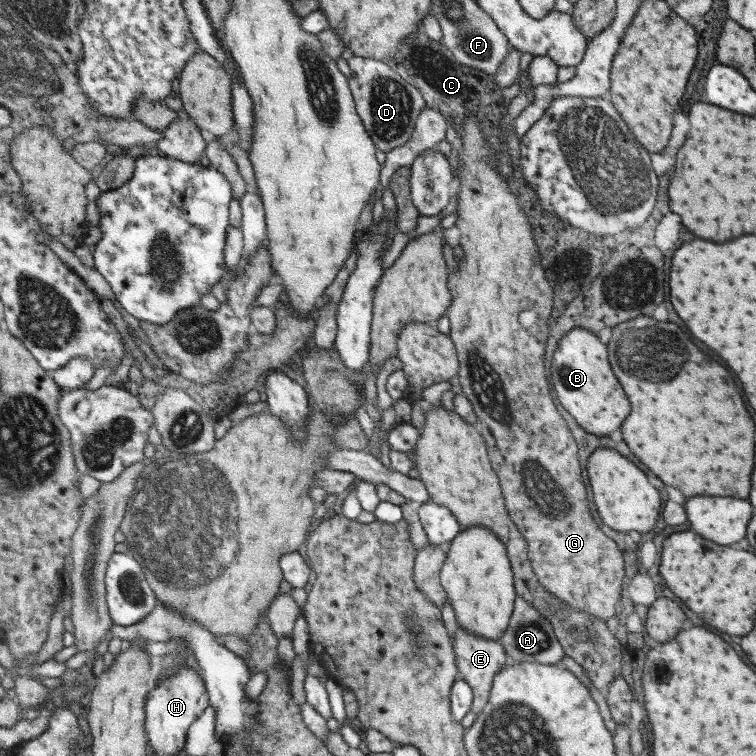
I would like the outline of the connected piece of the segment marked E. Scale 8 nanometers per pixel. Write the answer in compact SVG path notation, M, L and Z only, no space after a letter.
M459 626L459 630L455 634L455 648L460 674L474 690L475 698L471 711L479 715L483 712L485 705L492 696L492 688L496 674L511 662L511 658L500 640L477 636L477 633L467 632L461 626Z

